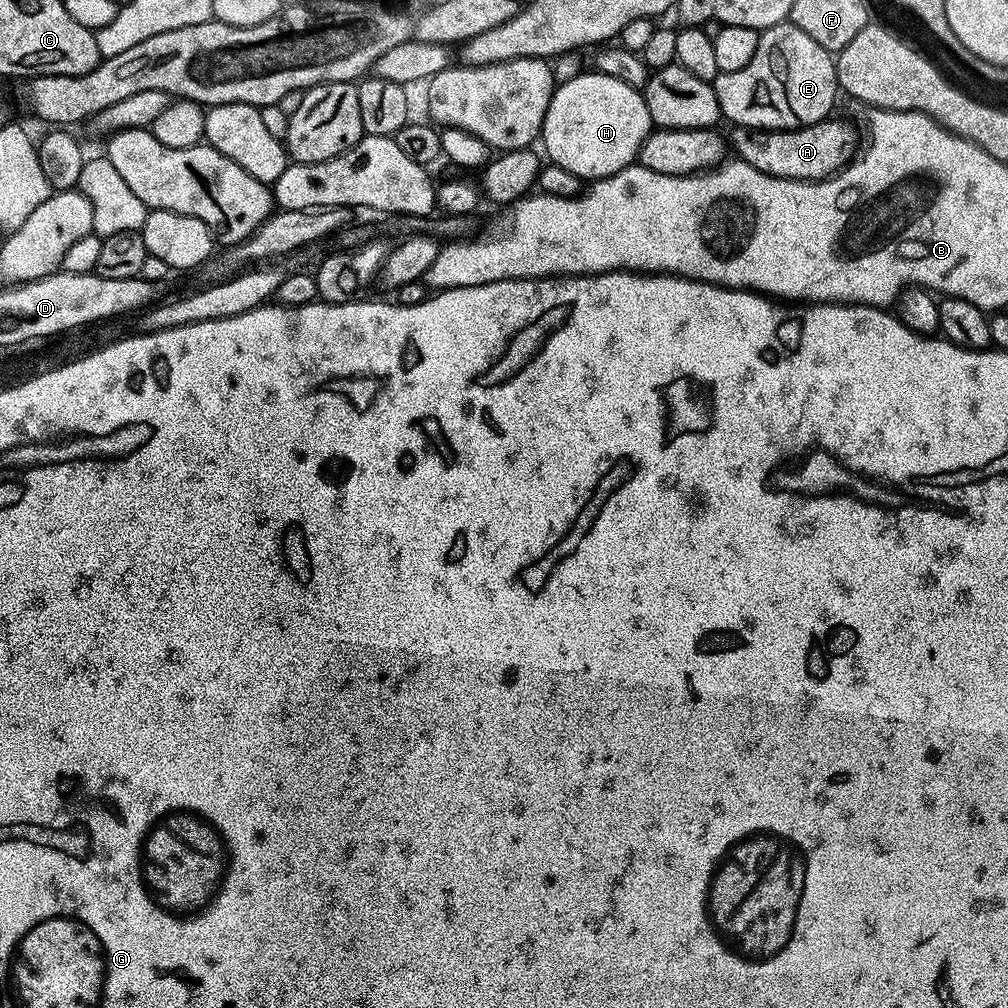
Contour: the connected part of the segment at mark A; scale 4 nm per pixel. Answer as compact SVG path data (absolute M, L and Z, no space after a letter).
M829 118L826 120L820 120L817 124L811 124L810 126L806 126L805 128L788 128L783 132L782 130L774 130L773 128L769 128L767 130L757 130L755 128L741 128L739 126L733 127L732 131L732 140L730 136L730 148L732 148L737 157L743 160L744 163L749 164L750 166L754 166L754 170L758 170L762 174L766 174L767 176L773 176L774 178L786 178L787 180L824 180L828 176L835 176L837 172L840 171L841 168L846 167L847 164L851 164L854 157L857 155L858 147L856 148L856 143L859 142L860 136L856 133L856 128L852 124L847 124L844 120L835 120L835 118Z

